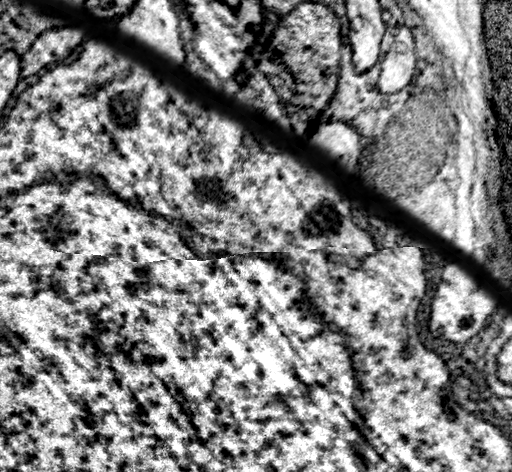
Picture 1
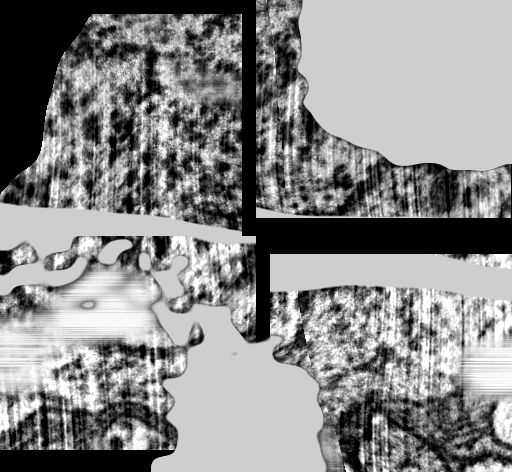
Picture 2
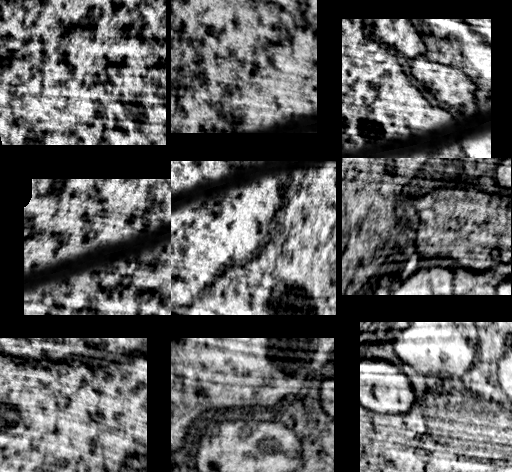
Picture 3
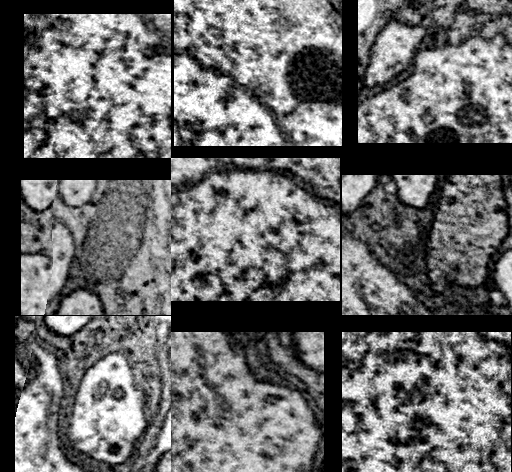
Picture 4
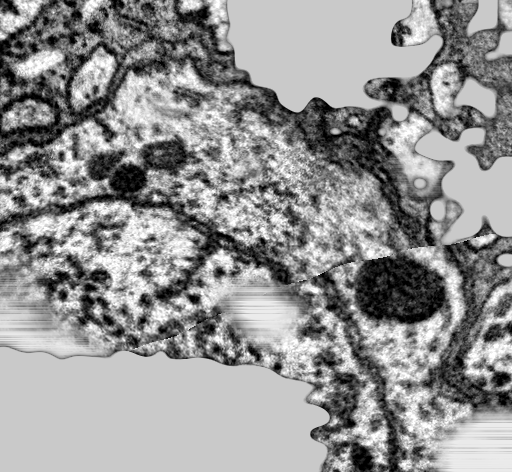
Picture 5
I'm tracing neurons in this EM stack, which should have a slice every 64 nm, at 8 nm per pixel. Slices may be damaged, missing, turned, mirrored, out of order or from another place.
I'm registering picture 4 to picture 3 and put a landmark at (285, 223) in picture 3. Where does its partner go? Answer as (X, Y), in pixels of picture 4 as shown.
(241, 79)

